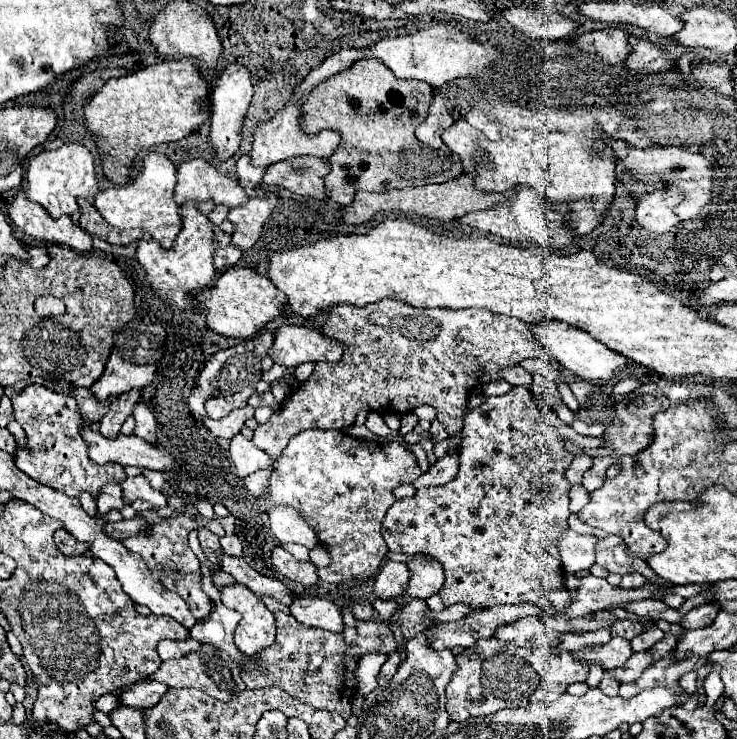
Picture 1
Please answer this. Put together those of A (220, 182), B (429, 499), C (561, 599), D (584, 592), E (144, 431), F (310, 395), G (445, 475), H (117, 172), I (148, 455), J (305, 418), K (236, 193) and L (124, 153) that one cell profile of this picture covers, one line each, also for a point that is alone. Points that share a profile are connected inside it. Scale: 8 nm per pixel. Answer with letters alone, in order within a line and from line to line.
A K
B
C
D
E
F J
G
H L
I

